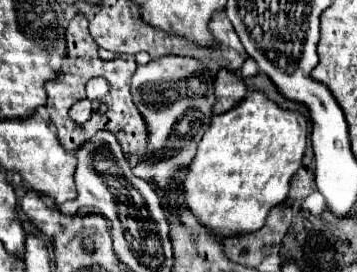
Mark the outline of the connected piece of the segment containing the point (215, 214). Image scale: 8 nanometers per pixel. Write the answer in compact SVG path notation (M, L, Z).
M249 91L243 101L221 115L213 115L209 129L199 141L197 155L185 179L185 203L215 235L251 233L265 225L267 213L287 199L291 177L301 167L307 149L309 121L299 111L289 111L271 101L263 91Z

